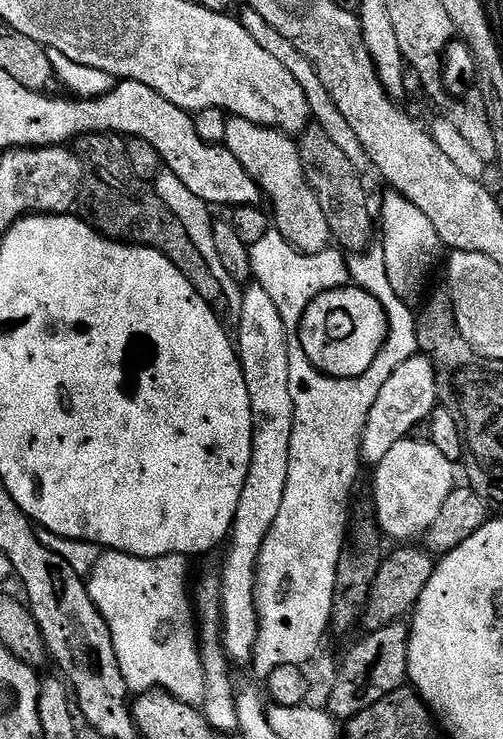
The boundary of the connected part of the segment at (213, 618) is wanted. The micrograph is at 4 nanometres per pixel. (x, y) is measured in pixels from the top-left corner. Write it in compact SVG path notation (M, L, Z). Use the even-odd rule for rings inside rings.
M37 529L42 546L70 566L75 573L88 576L88 593L102 614L118 654L118 666L129 693L163 690L193 706L205 696L202 711L209 721L234 712L234 687L228 681L230 661L224 655L220 589L215 579L208 580L196 596L200 611L200 648L196 645L196 620L192 617L192 600L188 597L188 564L182 556L142 558L125 552L103 550L96 543L62 538L53 532Z

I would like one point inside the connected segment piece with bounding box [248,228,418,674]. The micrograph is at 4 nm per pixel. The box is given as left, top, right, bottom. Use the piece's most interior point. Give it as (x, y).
(295, 573)

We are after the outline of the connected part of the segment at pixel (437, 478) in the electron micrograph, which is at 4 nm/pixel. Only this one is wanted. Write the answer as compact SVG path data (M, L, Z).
M402 439L382 458L380 464L375 465L376 477L372 480L372 500L376 503L374 515L380 531L389 541L412 542L415 541L412 540L415 536L423 537L428 528L434 526L442 506L446 506L446 498L450 498L452 489L457 483L452 468L454 468L453 461L445 458L442 450L435 448L427 439L422 439L420 442Z

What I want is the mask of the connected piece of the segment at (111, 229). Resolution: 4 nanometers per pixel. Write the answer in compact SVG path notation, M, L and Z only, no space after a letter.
M91 132L88 136L81 136L75 141L74 151L84 167L84 181L80 187L78 201L80 219L85 220L92 227L93 232L106 236L109 240L158 250L158 254L170 258L170 262L174 262L174 266L182 270L182 278L186 278L186 282L194 286L194 290L204 301L213 306L219 305L218 302L224 300L222 287L219 286L214 275L210 274L210 269L206 266L205 259L198 254L194 242L190 242L190 234L186 234L186 226L182 226L182 222L178 222L178 218L170 214L170 206L166 206L166 202L158 198L155 187L151 183L138 179L134 170L130 170L125 137L107 132Z

